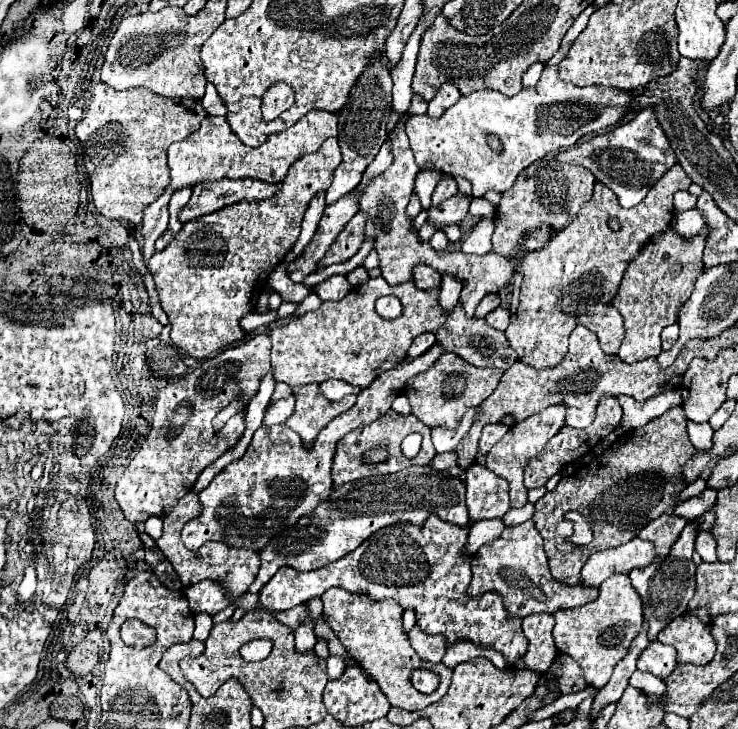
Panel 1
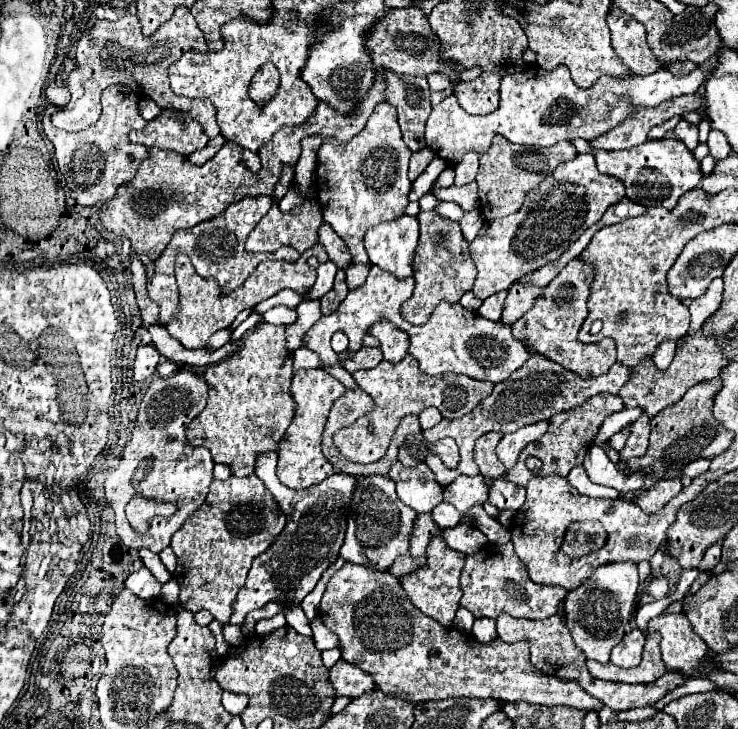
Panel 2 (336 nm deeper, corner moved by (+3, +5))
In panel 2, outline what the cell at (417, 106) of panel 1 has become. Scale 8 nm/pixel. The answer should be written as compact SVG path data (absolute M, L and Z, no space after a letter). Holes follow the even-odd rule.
M385 72L387 76L387 102L399 112L399 126L403 140L411 152L425 148L425 122L431 112L427 78Z

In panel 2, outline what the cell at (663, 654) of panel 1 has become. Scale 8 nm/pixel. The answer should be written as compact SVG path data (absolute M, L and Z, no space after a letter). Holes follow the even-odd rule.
M633 628L623 636L623 640L611 650L611 662L621 668L631 668L639 664L645 644L645 634L639 628Z

